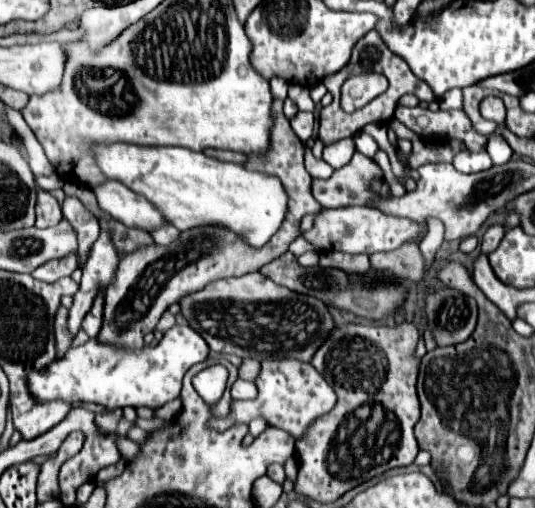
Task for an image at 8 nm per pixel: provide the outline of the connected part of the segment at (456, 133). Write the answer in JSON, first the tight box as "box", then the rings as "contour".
{"box":[394,105,488,151],"contour":[[[400,105],[396,109],[394,117],[424,139],[444,137],[444,133],[446,133],[448,141],[450,139],[462,139],[470,151],[486,149],[488,137],[474,133],[466,113],[460,113],[460,111],[434,113],[434,111],[426,111],[426,109],[412,109],[412,107]]]}

